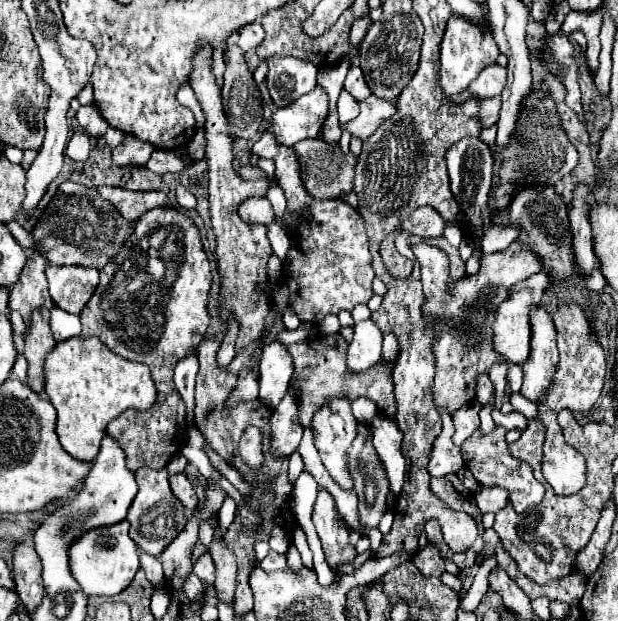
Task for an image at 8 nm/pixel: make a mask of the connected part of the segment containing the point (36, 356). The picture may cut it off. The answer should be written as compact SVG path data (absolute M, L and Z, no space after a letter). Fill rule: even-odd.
M37 308L37 312L33 312L29 320L29 326L31 330L25 336L25 350L23 350L23 356L27 358L27 364L29 364L27 384L35 392L43 392L43 372L41 372L43 362L45 362L45 356L57 344L49 328L49 310Z

